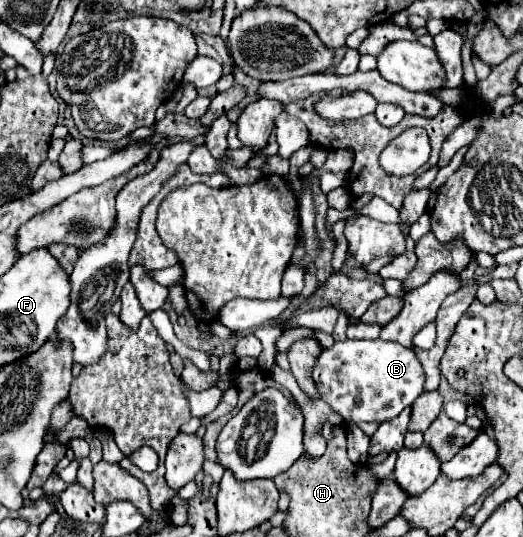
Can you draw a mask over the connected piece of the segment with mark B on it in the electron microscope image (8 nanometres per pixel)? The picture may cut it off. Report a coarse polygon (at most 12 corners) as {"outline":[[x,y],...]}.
{"outline":[[336,341],[314,383],[346,423],[388,421],[424,391],[412,347]]}

